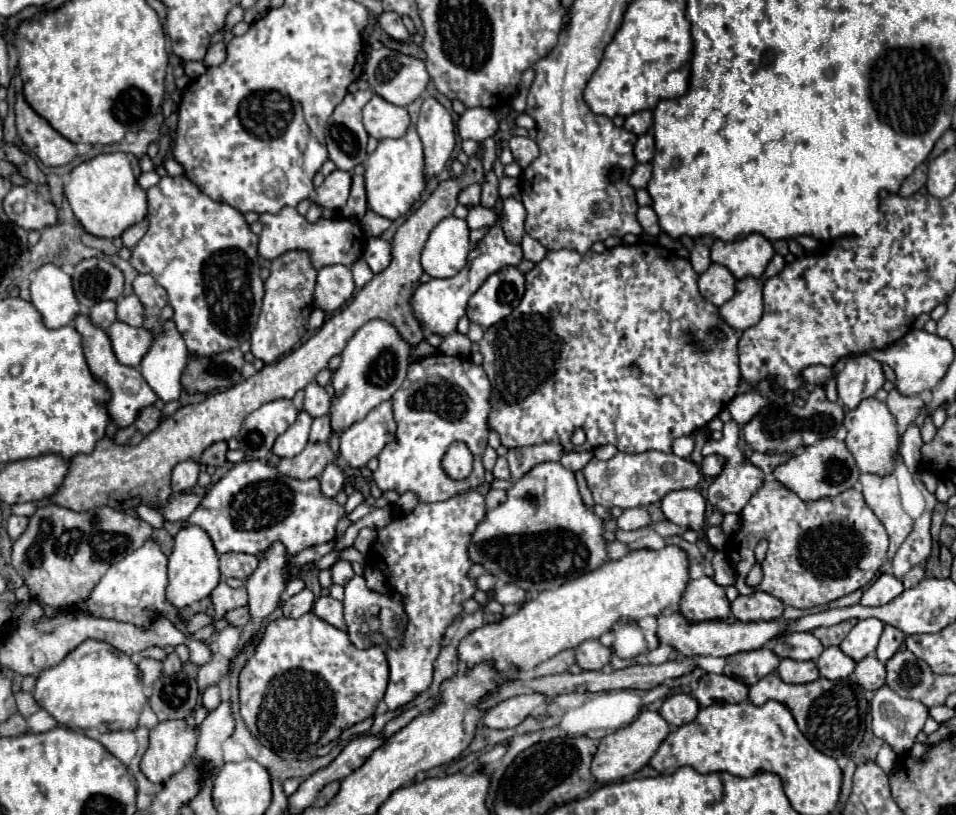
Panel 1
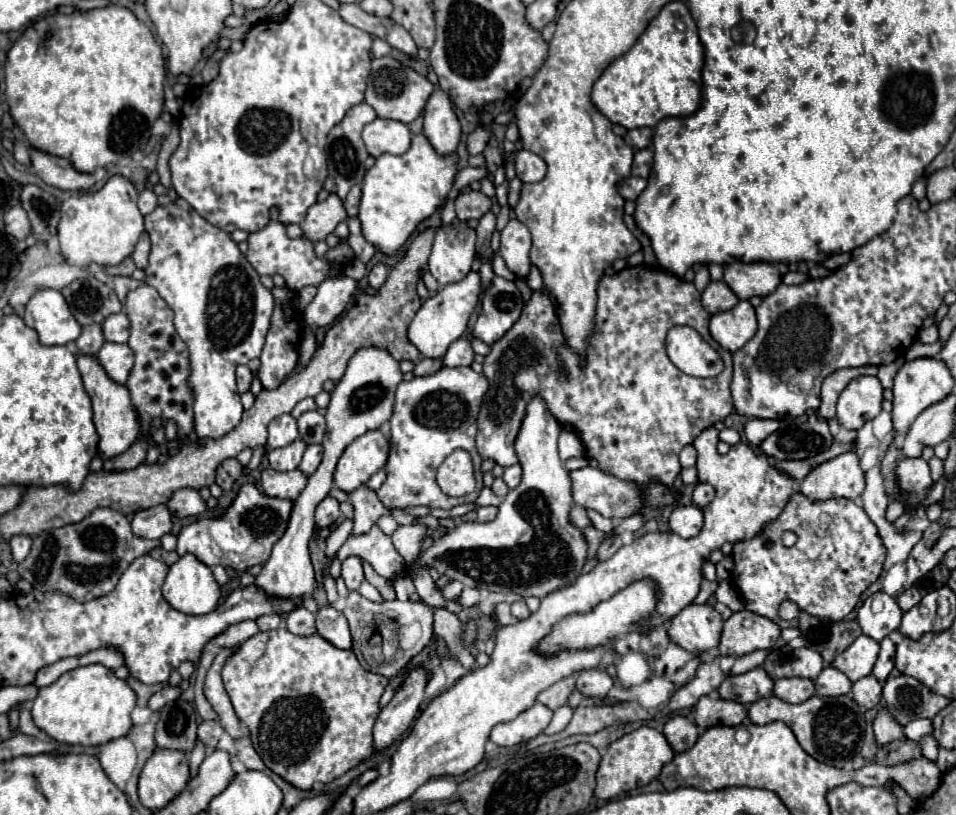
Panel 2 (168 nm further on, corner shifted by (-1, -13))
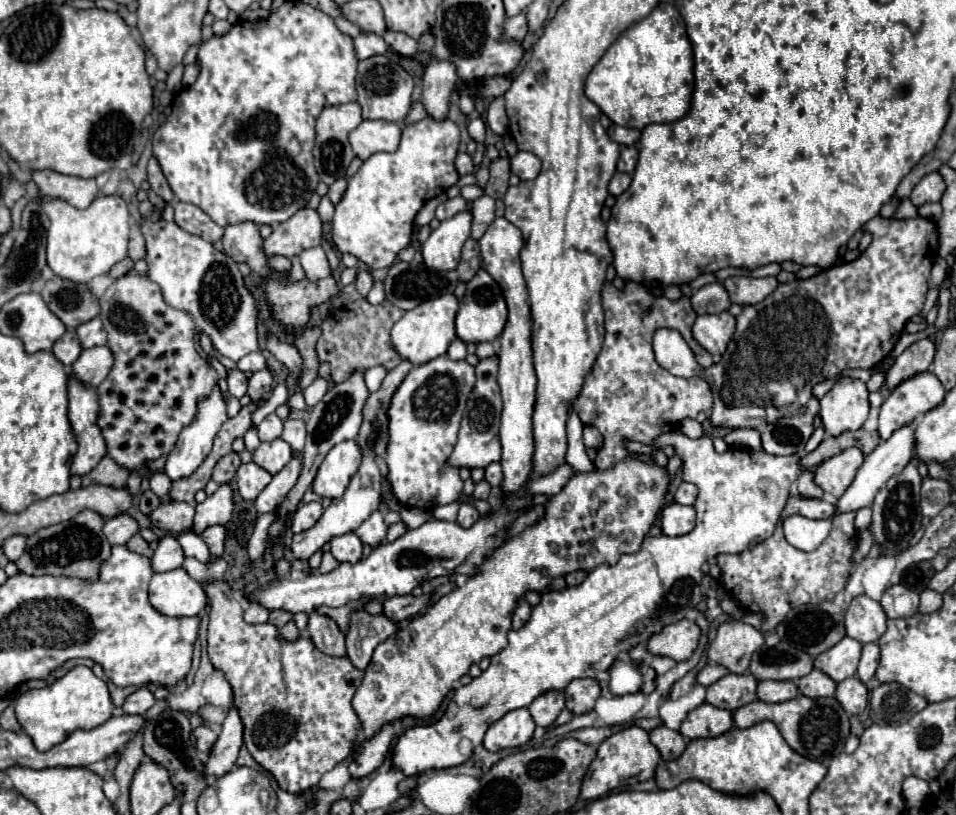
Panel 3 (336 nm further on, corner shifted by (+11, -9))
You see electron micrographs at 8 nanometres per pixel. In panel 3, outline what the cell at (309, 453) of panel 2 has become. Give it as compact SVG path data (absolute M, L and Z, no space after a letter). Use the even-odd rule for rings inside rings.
M291 458L291 462L273 476L273 480L265 486L265 490L255 498L255 508L259 514L275 512L277 506L285 500L289 490L295 486L301 472L301 462L297 458Z

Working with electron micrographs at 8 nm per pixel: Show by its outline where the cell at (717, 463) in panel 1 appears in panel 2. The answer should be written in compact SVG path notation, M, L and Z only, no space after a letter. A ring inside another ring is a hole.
M699 482L697 486L695 486L695 492L693 492L693 502L697 504L697 506L707 506L711 500L715 498L715 490L713 490L713 486L709 486L707 482Z

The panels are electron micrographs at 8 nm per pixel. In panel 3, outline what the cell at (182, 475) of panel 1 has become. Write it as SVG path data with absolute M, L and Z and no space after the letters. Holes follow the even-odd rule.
M169 502L161 504L151 512L151 524L153 528L159 528L163 532L183 532L193 526L193 514L195 508L187 502Z

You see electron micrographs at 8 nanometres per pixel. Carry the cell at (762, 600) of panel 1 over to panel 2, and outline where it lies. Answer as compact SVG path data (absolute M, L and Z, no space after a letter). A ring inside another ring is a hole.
M741 610L725 620L719 650L723 656L743 656L753 650L773 648L781 636L781 628L765 616Z

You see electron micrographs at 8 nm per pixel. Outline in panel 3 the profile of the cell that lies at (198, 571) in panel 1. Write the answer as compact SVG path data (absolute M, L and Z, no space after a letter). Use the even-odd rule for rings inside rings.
M183 568L153 574L149 584L151 606L173 618L197 616L207 606L205 590L199 582L189 578Z

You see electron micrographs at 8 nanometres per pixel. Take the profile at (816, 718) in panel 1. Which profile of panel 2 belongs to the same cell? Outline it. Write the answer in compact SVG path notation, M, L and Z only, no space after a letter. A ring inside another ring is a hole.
M777 696L761 698L749 706L749 718L753 724L769 724L775 720L785 722L793 734L797 736L801 748L813 756L815 760L835 766L835 768L845 768L855 754L861 750L861 734L865 728L865 710L853 702L853 698L847 696L837 696L837 698L821 698L813 696L805 700L803 704L789 704L783 702Z

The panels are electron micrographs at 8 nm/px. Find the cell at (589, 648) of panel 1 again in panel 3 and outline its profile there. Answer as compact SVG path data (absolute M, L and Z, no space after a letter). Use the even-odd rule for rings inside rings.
M579 678L573 680L565 688L565 700L567 700L567 710L571 714L587 714L593 710L595 700L599 698L601 688L599 682L593 678Z

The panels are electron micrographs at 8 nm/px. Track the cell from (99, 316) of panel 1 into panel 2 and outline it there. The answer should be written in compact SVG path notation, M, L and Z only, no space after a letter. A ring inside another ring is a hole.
M89 324L83 326L81 336L77 338L77 348L83 354L91 354L95 356L99 352L99 348L105 344L105 336L103 336L103 326L101 324Z

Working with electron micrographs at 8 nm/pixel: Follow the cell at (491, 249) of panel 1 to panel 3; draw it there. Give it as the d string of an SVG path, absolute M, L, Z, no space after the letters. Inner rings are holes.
M443 294L435 300L427 300L413 310L407 310L403 318L391 330L391 344L403 360L421 366L437 356L443 356L449 344L455 340L455 314L459 310L459 300L453 294Z

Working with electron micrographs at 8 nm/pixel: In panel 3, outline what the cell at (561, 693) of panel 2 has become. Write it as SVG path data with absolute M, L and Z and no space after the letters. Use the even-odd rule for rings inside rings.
M545 692L539 698L533 700L529 706L529 712L535 720L537 726L547 728L549 724L555 722L559 712L565 708L565 694L563 692Z

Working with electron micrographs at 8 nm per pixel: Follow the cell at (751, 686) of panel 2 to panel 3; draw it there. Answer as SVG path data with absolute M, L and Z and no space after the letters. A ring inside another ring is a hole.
M727 674L707 688L705 702L735 712L737 708L753 702L757 680L751 674Z

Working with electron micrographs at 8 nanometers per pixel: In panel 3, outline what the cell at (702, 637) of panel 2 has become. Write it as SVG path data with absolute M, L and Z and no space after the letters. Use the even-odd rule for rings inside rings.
M681 620L665 626L659 634L653 634L653 638L647 642L647 650L655 656L667 656L675 662L683 662L695 652L699 636L701 630L693 620Z

